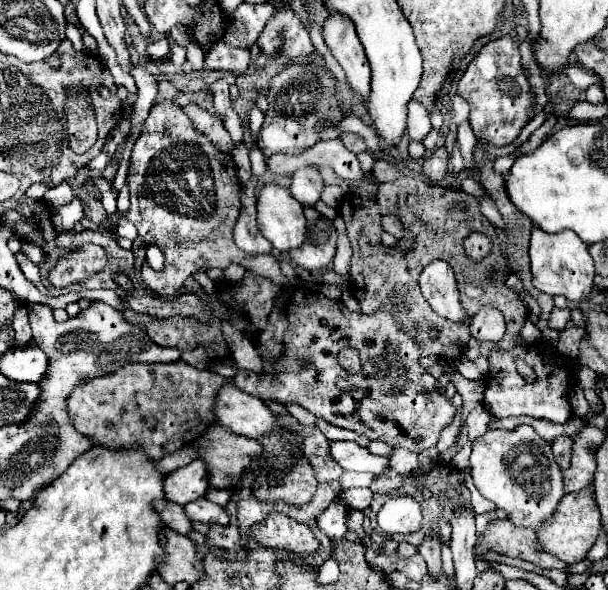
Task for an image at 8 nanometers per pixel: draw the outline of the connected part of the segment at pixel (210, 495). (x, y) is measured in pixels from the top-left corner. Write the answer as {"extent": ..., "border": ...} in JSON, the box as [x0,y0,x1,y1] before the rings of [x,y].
{"extent":[205,486,232,506],"border":[[[210,486],[205,494],[205,498],[221,506],[225,506],[230,500],[231,495],[232,495],[231,489],[229,490],[223,489],[221,491],[214,490],[212,492],[212,486]]]}

